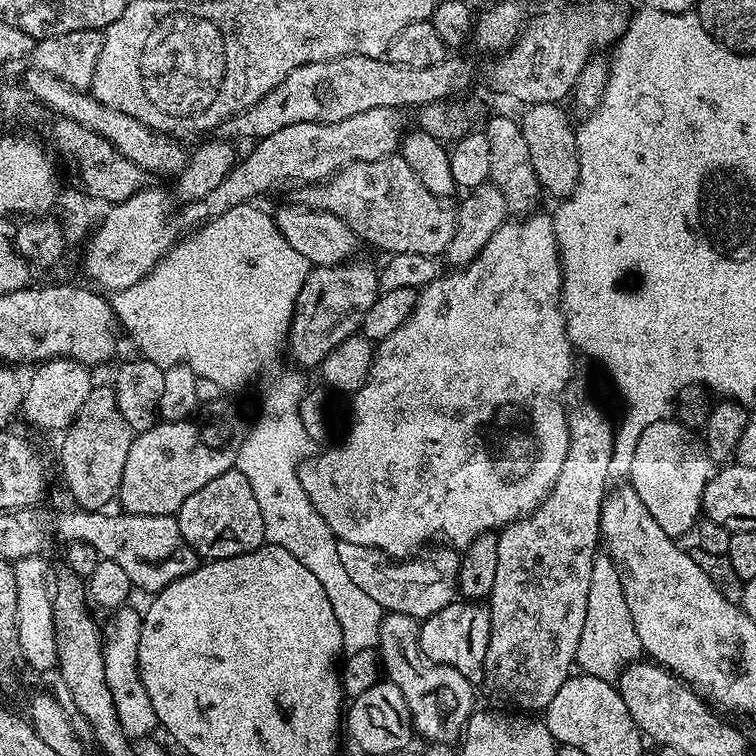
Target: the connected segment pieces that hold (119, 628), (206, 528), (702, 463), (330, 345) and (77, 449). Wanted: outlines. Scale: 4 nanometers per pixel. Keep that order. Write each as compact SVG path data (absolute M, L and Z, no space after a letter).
M125 606L115 611L112 631L106 634L104 665L106 666L106 682L114 698L115 712L119 725L129 739L141 740L151 737L159 724L157 714L151 705L150 696L140 679L140 668L137 666L138 642L140 641L142 614L139 609Z
M235 467L218 474L218 478L211 482L206 482L202 490L194 490L194 494L190 494L186 502L182 502L175 517L182 530L182 538L186 538L197 557L204 562L234 558L238 554L258 550L266 543L262 510L258 510L254 490L250 487L250 482L246 482L246 474Z
M662 418L642 430L626 480L638 498L642 498L642 506L650 510L650 518L654 518L668 536L679 538L701 519L702 494L706 482L713 475L714 464L709 459L703 439L693 429L681 424L679 419Z
M360 259L316 266L309 271L298 294L286 348L286 352L302 367L315 369L326 358L326 354L338 346L338 342L357 335L363 329L366 310L374 306L382 289L377 269L372 269L366 261Z
M93 386L90 398L82 402L82 410L78 410L72 423L63 429L64 441L60 444L60 472L69 494L76 499L77 509L99 512L117 499L133 435L126 418L122 418L122 410L118 410L115 387Z

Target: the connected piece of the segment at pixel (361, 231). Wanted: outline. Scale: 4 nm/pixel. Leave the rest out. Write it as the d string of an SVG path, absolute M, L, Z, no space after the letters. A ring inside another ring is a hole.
M393 154L374 162L354 162L319 184L306 184L299 189L299 203L334 214L350 226L361 241L381 248L384 254L422 254L439 257L450 246L456 229L455 203L430 194L414 174L412 167Z

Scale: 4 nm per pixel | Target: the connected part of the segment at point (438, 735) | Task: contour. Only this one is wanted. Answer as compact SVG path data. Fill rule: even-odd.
M389 612L381 615L378 651L383 675L394 686L398 686L398 690L402 690L406 706L410 706L415 735L419 739L421 736L428 744L455 745L474 711L474 685L458 674L458 670L436 664L422 654L420 624L406 614Z

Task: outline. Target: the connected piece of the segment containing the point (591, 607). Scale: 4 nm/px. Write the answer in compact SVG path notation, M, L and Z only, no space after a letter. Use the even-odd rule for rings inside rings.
M607 554L594 558L594 570L590 570L590 598L586 602L586 626L582 626L582 638L578 642L576 664L581 673L603 680L619 681L629 664L641 659L644 647L634 630L634 618L626 606L622 582L618 570Z

